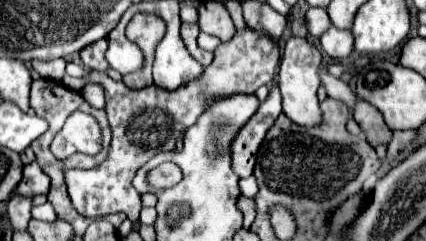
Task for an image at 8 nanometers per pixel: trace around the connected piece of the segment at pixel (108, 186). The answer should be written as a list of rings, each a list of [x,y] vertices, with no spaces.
[[[244,28],[242,32],[236,32],[232,40],[222,42],[216,50],[214,50],[214,62],[204,70],[204,74],[198,80],[192,80],[188,86],[182,86],[174,92],[166,92],[160,90],[156,86],[148,86],[142,88],[138,92],[128,90],[122,82],[114,82],[108,74],[100,74],[100,72],[86,72],[86,76],[82,78],[72,78],[72,76],[64,76],[62,82],[68,88],[76,88],[78,84],[100,84],[104,88],[104,96],[106,96],[106,114],[108,114],[108,122],[112,128],[112,146],[110,146],[110,154],[108,158],[92,168],[92,170],[66,170],[66,184],[68,184],[68,194],[72,198],[74,208],[86,216],[86,218],[100,218],[100,216],[108,216],[114,212],[124,212],[130,220],[138,220],[140,214],[140,194],[136,192],[136,188],[132,186],[132,178],[136,174],[136,170],[140,166],[144,166],[152,156],[156,156],[160,152],[160,146],[174,146],[180,132],[186,130],[188,126],[192,126],[196,122],[196,118],[216,100],[222,96],[230,96],[230,94],[238,94],[238,92],[256,92],[260,86],[264,84],[272,84],[272,78],[276,74],[276,66],[280,60],[280,44],[272,42],[272,38],[268,38],[268,34],[258,34],[258,30],[252,28]]]

